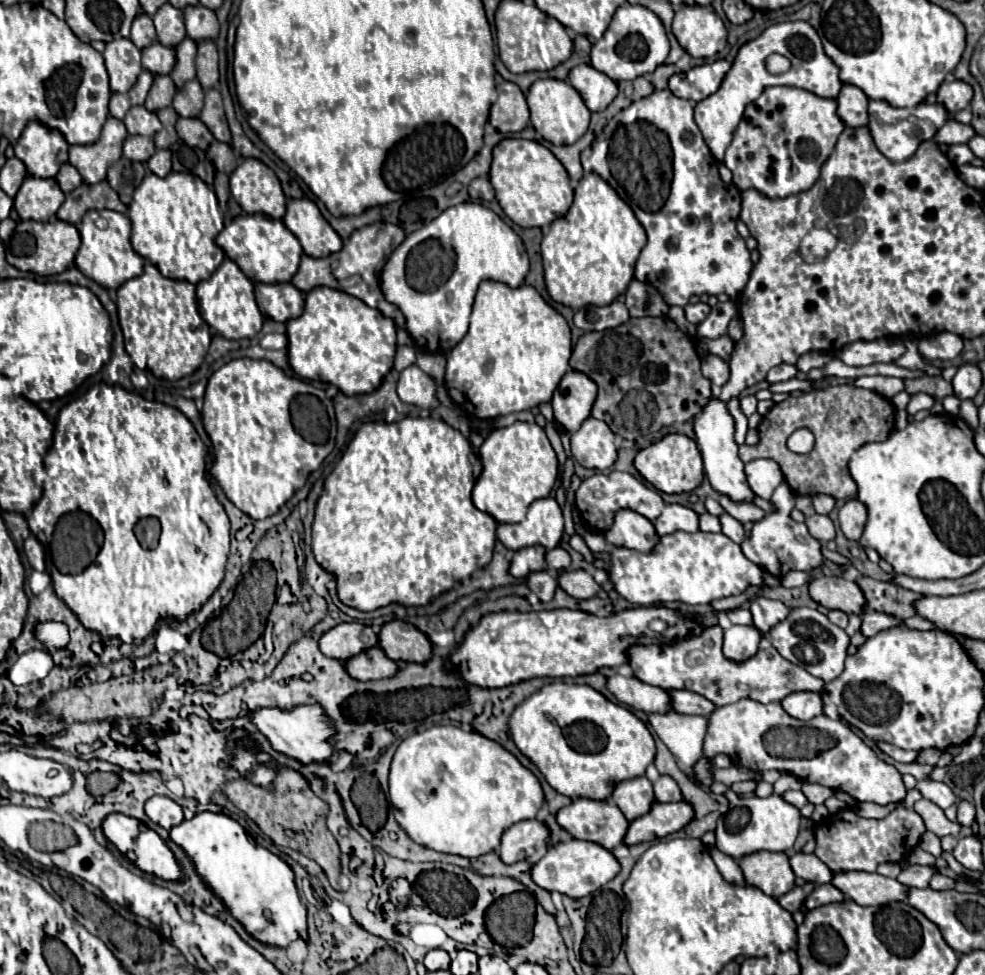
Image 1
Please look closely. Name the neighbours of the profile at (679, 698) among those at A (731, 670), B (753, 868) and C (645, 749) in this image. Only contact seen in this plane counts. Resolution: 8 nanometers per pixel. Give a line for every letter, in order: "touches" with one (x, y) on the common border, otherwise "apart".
A: touches (697, 693)
B: apart
C: apart

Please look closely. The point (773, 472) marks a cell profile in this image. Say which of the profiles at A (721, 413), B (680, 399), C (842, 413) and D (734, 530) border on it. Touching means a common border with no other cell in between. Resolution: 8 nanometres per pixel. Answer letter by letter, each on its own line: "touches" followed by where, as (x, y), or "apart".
A: touches (747, 481)
B: apart
C: touches (770, 459)
D: apart

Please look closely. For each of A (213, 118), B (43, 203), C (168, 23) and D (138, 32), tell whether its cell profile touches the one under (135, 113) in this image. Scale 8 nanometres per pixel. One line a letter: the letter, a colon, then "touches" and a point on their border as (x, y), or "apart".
A: apart
B: apart
C: apart
D: apart

